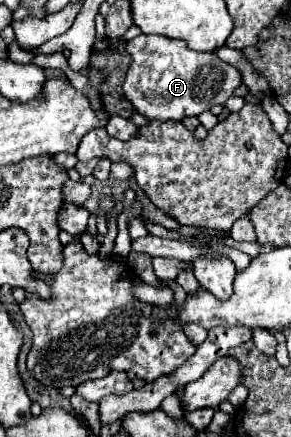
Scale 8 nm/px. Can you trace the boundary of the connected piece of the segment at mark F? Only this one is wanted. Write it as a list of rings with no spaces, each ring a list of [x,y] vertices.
[[[138,35],[136,39],[128,41],[126,49],[132,55],[132,65],[124,81],[124,95],[136,107],[136,111],[146,115],[148,119],[182,121],[184,117],[196,117],[202,111],[208,111],[212,105],[224,105],[228,97],[234,93],[234,89],[242,83],[240,71],[236,67],[224,63],[214,53],[192,51],[185,41],[179,39],[166,39],[162,35]]]

